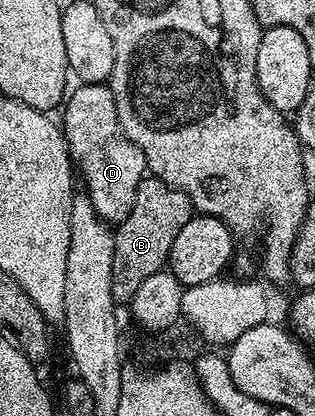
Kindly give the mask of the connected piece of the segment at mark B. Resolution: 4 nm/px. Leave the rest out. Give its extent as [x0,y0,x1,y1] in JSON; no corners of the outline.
[112,177,193,303]

